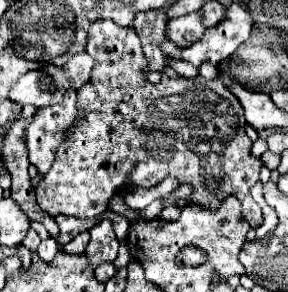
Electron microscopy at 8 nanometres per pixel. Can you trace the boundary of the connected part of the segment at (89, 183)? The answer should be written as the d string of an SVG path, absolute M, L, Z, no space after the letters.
M99 20L91 24L87 34L85 52L95 60L91 80L79 90L79 110L87 110L87 116L71 128L67 142L57 148L57 158L51 170L45 174L41 184L35 188L37 204L49 216L69 214L69 216L99 216L117 188L131 184L151 188L165 176L177 178L181 184L193 184L191 200L193 204L203 204L205 208L219 208L219 200L235 192L243 204L243 216L257 228L261 226L261 208L251 198L249 188L259 180L261 160L249 154L251 140L245 132L247 120L243 106L237 96L223 86L219 80L183 78L173 68L163 70L163 80L151 84L143 78L143 50L139 36L133 26L119 26L113 20Z

